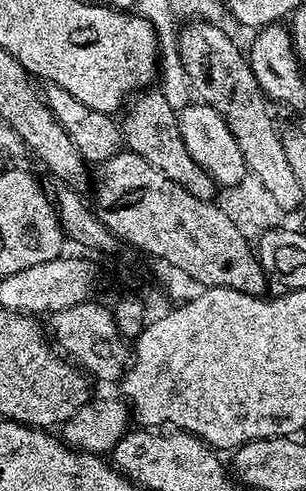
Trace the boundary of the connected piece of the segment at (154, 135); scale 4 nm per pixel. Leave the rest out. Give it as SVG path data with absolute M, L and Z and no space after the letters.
M145 90L139 93L127 105L123 116L122 131L127 151L146 158L146 162L153 164L162 174L166 174L166 178L170 178L175 184L194 194L194 198L212 200L215 197L214 194L218 191L216 181L209 176L205 168L194 162L194 158L190 158L186 142L182 142L178 112L167 104L160 90Z

